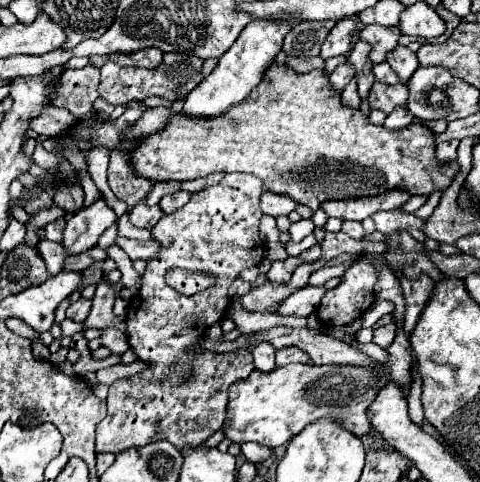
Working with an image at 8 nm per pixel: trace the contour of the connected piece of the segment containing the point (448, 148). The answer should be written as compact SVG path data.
M446 141L446 143L440 143L438 147L436 147L436 159L440 161L440 163L452 163L452 161L456 161L456 157L458 157L458 143L460 141Z

